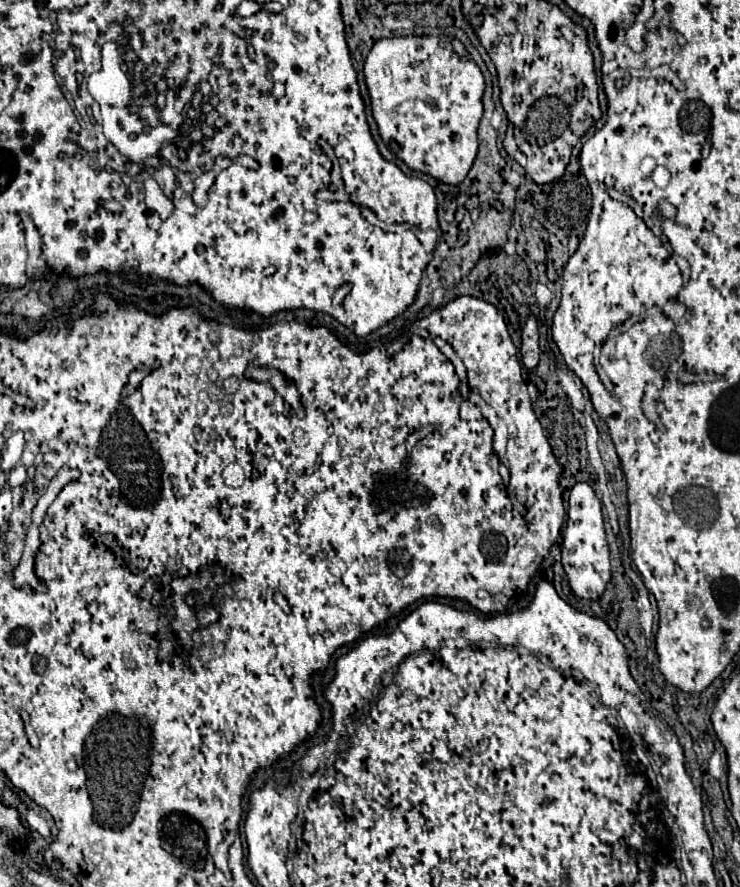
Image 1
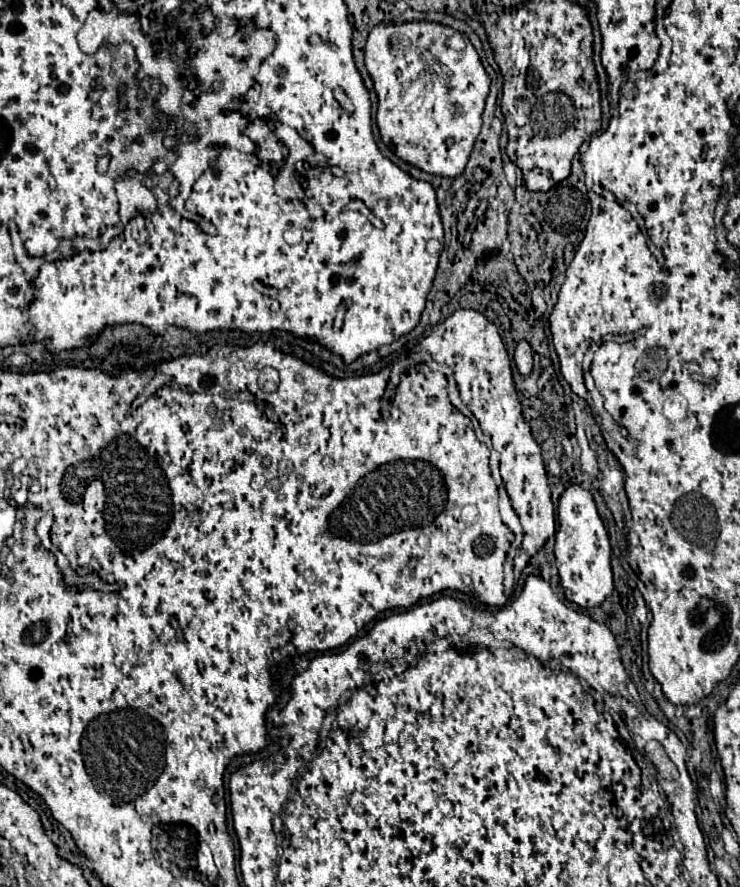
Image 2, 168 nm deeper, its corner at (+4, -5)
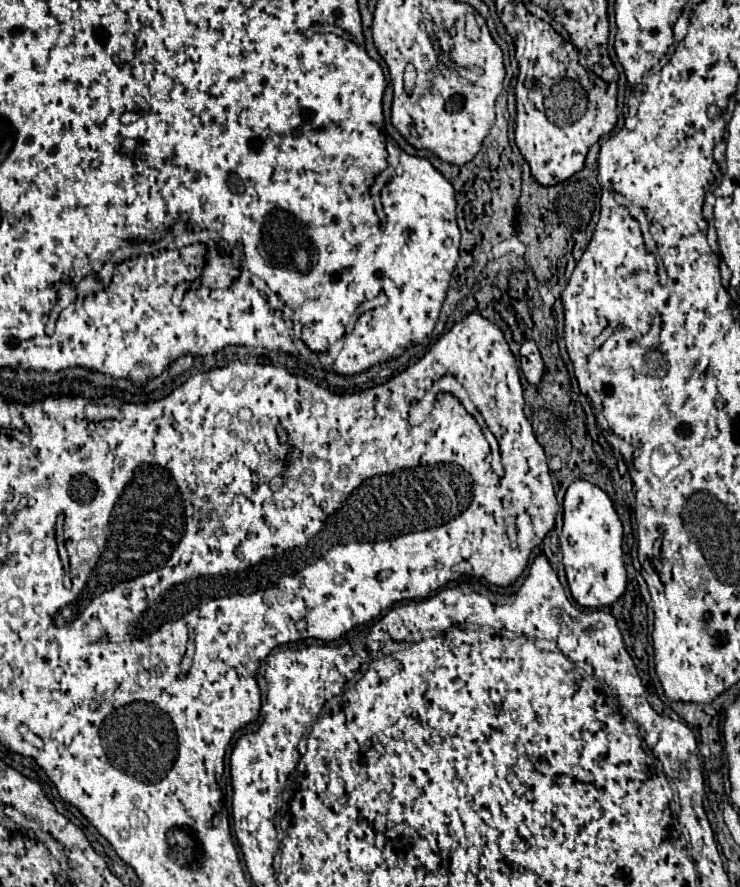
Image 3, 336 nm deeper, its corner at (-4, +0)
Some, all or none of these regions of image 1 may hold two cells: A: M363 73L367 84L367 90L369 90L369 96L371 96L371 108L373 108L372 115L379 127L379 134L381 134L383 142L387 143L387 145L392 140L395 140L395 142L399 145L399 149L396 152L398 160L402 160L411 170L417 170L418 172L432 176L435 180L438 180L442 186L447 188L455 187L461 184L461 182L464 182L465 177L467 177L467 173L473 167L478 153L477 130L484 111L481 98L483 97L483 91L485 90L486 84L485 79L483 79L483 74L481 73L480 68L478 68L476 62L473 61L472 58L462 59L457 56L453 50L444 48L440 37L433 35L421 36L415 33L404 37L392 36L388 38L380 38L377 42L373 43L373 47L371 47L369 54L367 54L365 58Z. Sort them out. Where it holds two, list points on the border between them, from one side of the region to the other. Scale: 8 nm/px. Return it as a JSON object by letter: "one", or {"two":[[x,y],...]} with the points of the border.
{"A":"one"}

